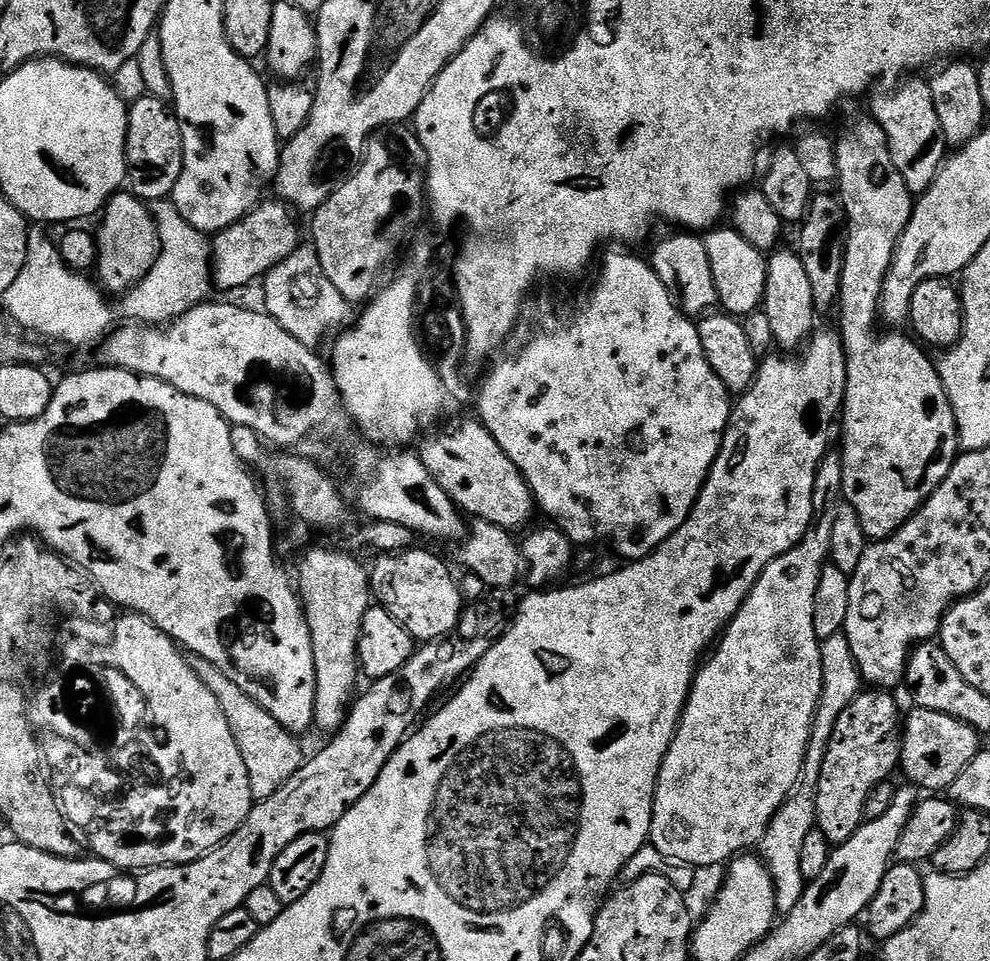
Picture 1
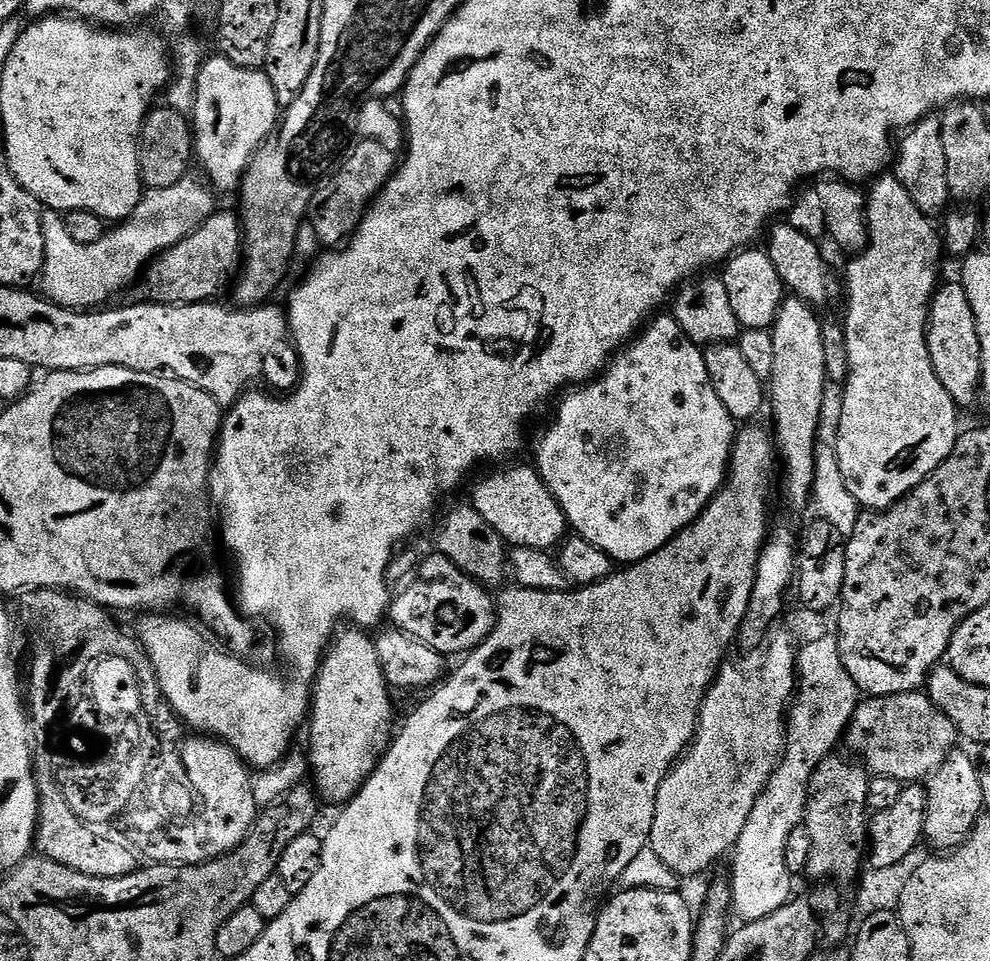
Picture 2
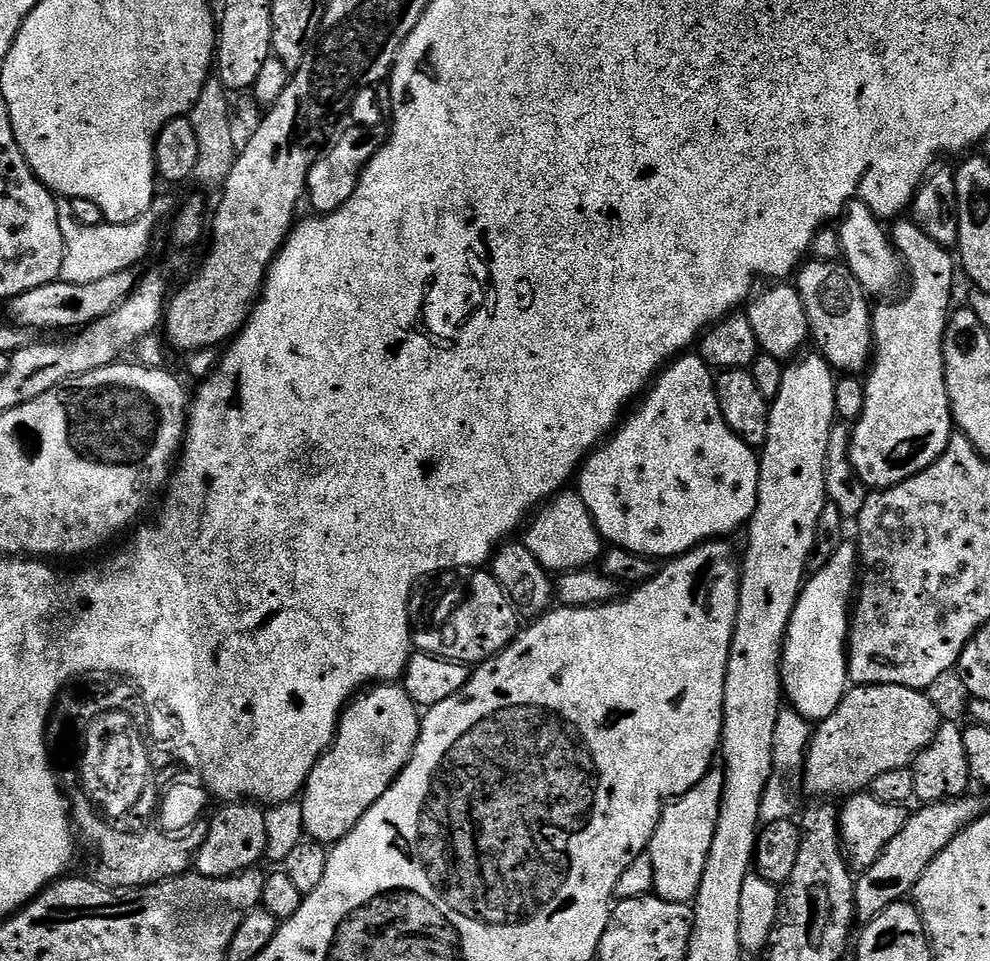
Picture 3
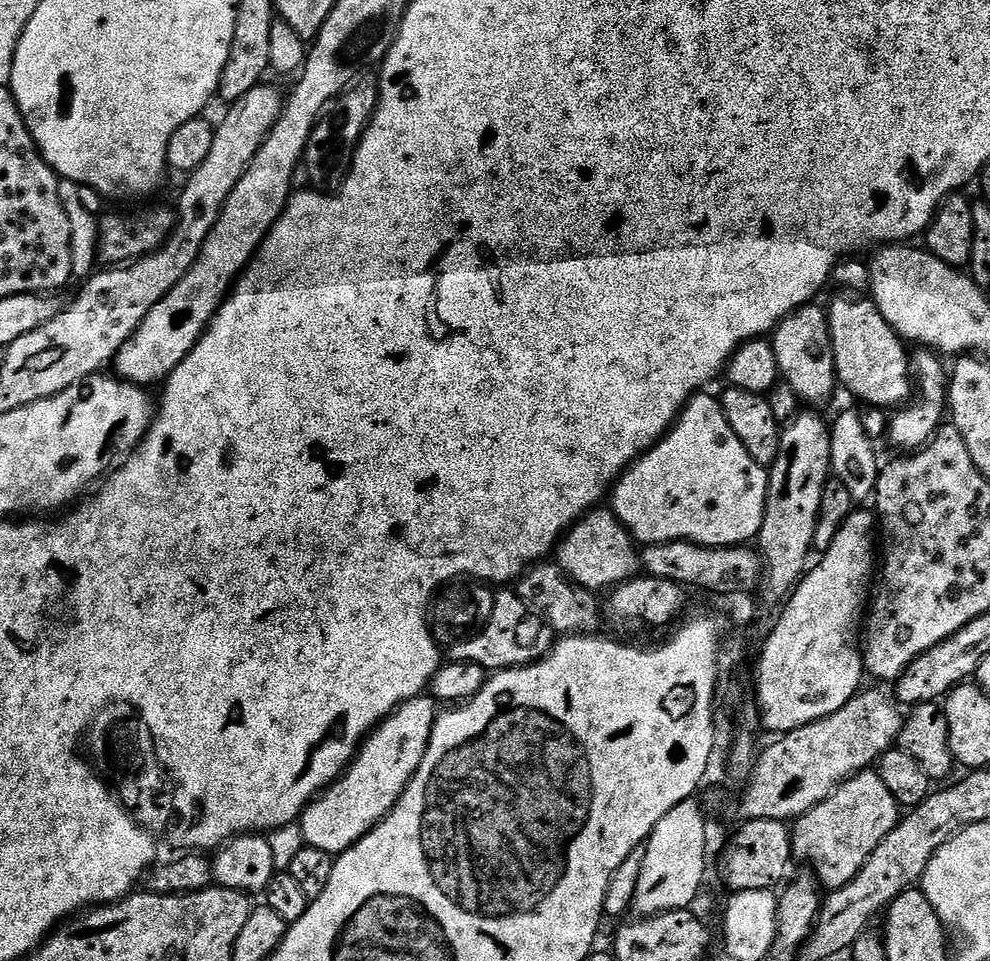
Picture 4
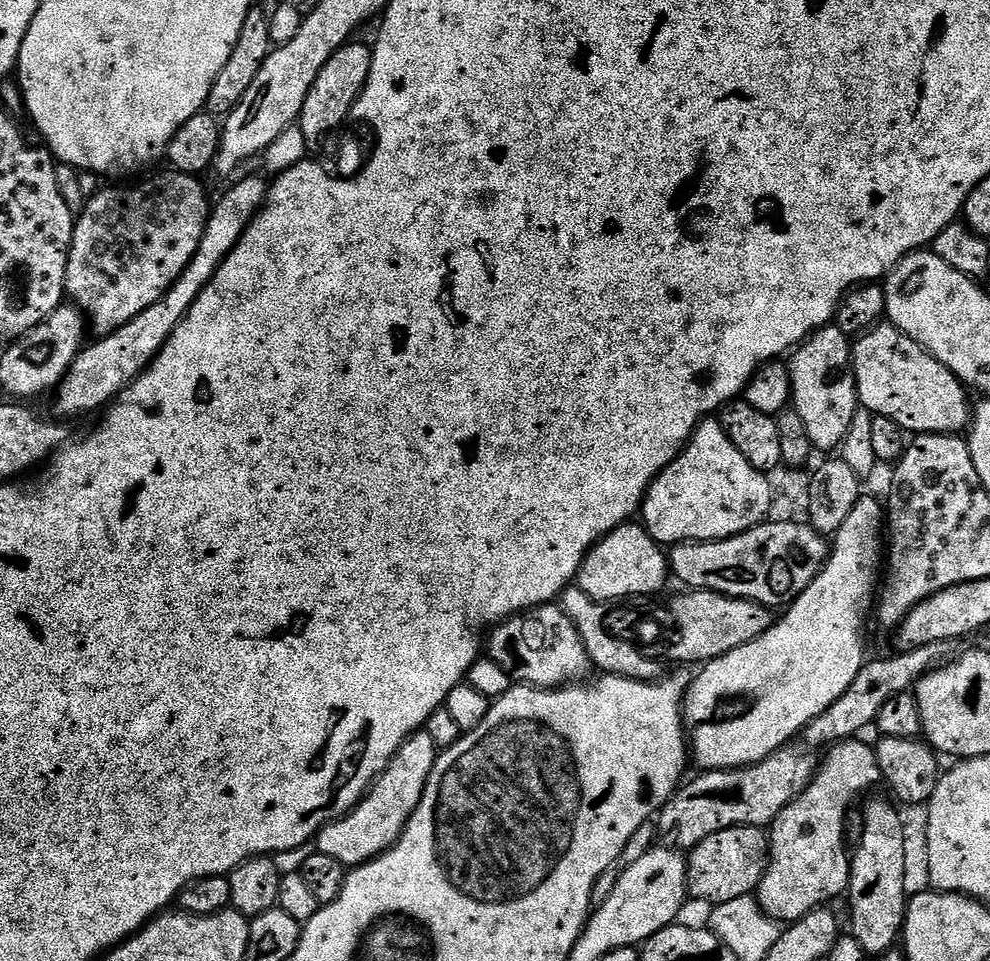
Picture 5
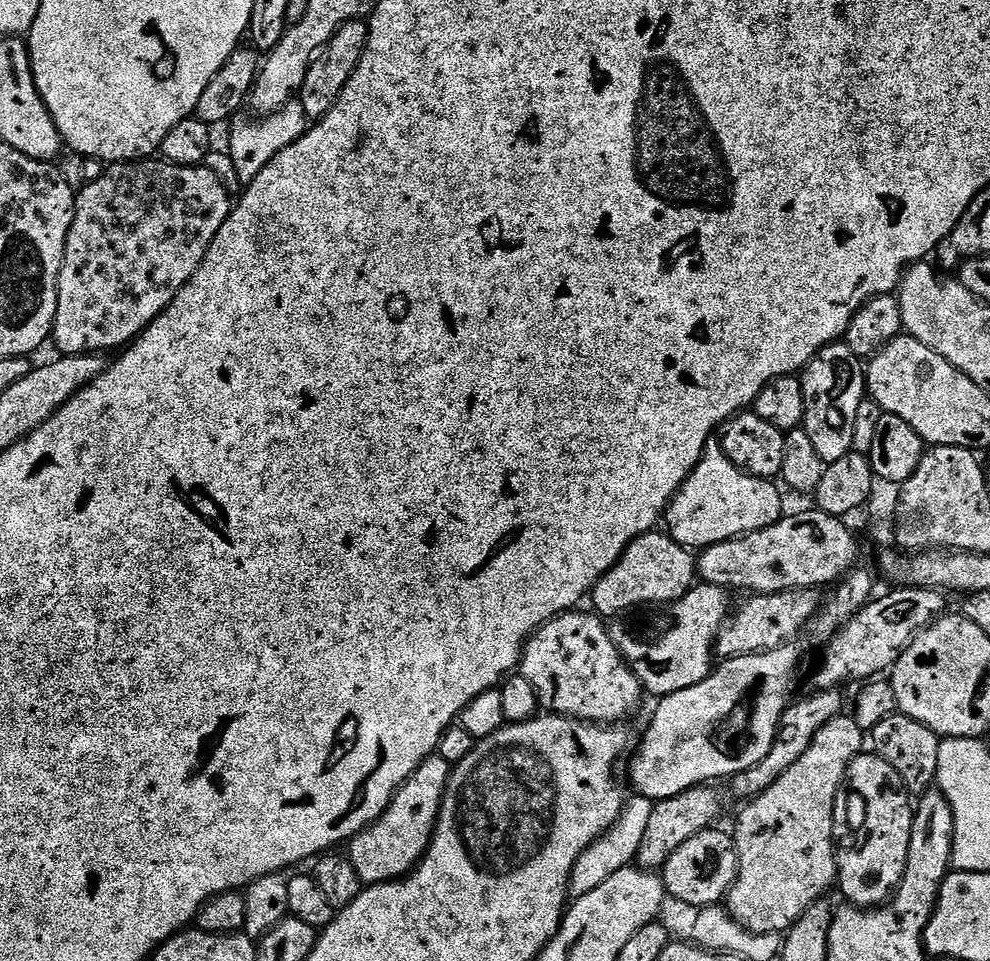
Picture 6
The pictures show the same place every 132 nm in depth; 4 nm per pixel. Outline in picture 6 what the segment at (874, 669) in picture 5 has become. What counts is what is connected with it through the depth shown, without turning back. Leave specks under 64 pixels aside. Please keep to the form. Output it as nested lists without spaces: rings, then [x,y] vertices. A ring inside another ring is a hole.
[[[826,688],[813,693],[813,696],[808,696],[805,700],[796,698],[789,703],[780,719],[780,729],[770,754],[766,754],[766,758],[762,758],[758,766],[750,766],[750,770],[742,770],[737,776],[731,777],[732,792],[741,796],[741,801],[747,802],[753,796],[760,796],[770,786],[774,786],[774,782],[778,782],[778,778],[782,778],[782,774],[786,774],[786,770],[790,770],[790,766],[794,766],[794,762],[798,762],[798,758],[802,758],[802,754],[810,750],[810,744],[814,742],[818,730],[822,730],[826,722],[845,711],[843,691],[840,688]]]

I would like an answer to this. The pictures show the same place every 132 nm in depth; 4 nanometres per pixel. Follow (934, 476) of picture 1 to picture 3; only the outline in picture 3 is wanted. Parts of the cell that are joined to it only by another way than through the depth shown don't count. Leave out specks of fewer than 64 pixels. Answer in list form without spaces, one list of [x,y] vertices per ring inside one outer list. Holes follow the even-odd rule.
[[[900,218],[893,224],[896,225],[890,228],[892,246],[906,269],[907,279],[909,276],[912,281],[908,284],[908,293],[901,300],[889,299],[872,308],[874,355],[864,380],[865,405],[851,429],[852,441],[848,451],[856,477],[869,490],[892,488],[898,482],[906,482],[906,478],[926,470],[926,466],[930,466],[944,453],[954,434],[952,407],[944,381],[943,342],[954,308],[952,283],[956,280],[956,272],[958,276],[958,264],[949,249],[934,242],[934,238],[926,238],[915,220]]]

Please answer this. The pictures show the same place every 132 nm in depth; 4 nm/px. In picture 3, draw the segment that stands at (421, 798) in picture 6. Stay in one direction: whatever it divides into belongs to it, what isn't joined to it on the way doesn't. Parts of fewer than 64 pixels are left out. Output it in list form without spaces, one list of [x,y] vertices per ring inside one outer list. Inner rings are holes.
[[[380,682],[361,691],[344,709],[336,738],[308,776],[300,805],[307,839],[335,845],[390,790],[420,737],[421,709],[396,682]]]

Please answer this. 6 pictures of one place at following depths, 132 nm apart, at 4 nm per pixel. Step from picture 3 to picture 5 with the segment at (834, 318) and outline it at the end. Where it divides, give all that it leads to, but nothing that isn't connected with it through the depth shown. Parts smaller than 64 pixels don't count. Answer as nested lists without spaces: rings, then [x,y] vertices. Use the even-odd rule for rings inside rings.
[[[881,322],[868,329],[852,345],[852,369],[856,375],[856,393],[860,399],[860,407],[870,410],[875,416],[892,419],[897,427],[905,433],[923,434],[960,434],[971,425],[973,401],[968,401],[969,389],[942,362],[938,362],[927,350],[920,348],[906,334],[891,324]]]

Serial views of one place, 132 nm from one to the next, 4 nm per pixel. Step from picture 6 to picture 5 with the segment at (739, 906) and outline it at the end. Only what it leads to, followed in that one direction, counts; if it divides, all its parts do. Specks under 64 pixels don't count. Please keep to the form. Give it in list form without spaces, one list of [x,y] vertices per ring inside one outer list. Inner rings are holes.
[[[864,738],[841,740],[840,743],[831,745],[823,756],[808,788],[793,798],[770,825],[770,855],[768,867],[760,880],[758,899],[762,910],[777,922],[798,921],[815,908],[832,902],[828,900],[835,896],[843,897],[847,893],[848,875],[852,865],[850,848],[844,845],[844,823],[848,820],[848,811],[851,810],[856,796],[862,795],[876,783],[879,785],[882,780],[876,749],[871,743],[867,744]]]

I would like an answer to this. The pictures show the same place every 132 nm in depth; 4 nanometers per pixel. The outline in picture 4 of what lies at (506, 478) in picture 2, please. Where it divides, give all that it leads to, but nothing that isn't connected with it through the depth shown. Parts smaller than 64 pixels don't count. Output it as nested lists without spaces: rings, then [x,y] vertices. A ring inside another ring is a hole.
[[[597,506],[577,520],[558,545],[558,567],[574,584],[589,590],[611,590],[637,575],[640,552],[630,533],[607,507]]]

